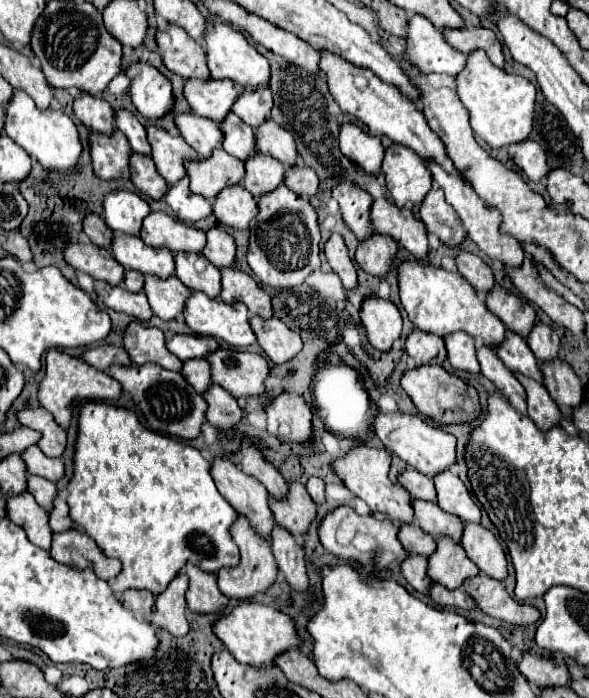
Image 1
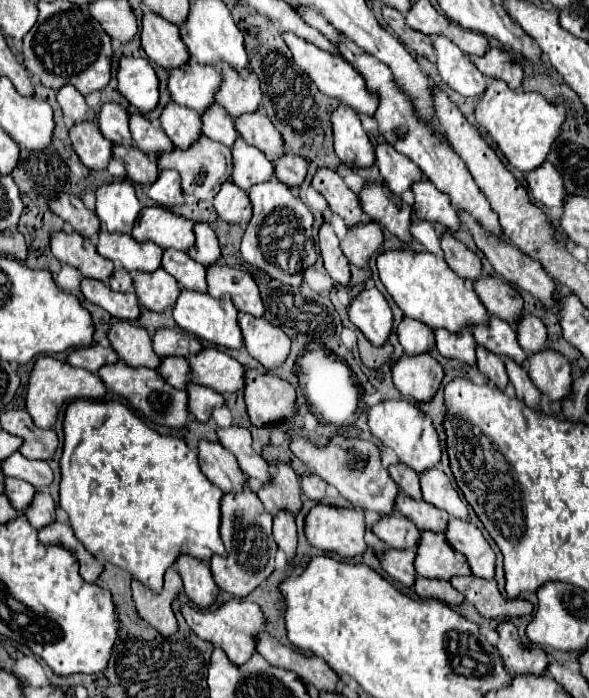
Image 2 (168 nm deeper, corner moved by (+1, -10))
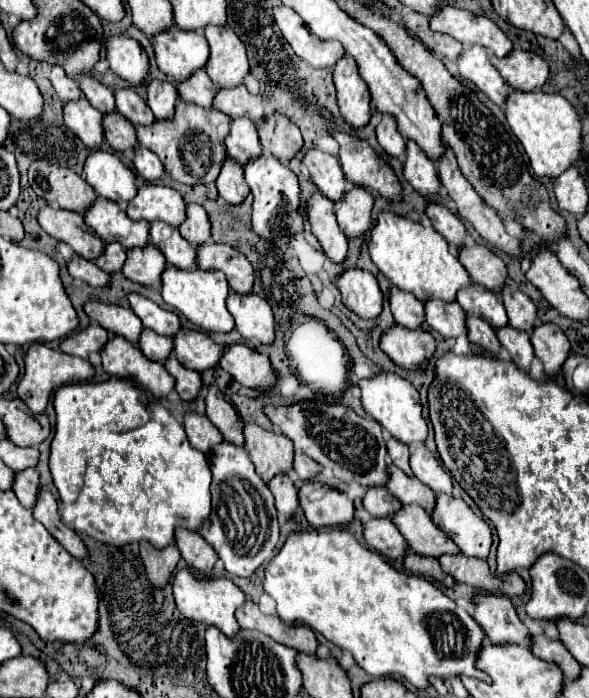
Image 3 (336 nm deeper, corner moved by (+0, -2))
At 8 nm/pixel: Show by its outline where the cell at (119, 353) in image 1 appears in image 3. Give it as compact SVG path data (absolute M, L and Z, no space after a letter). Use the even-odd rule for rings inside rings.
M92 321L86 329L66 337L60 345L60 349L68 355L76 355L82 359L88 359L90 353L102 351L102 347L108 341L108 331L104 331L96 321Z

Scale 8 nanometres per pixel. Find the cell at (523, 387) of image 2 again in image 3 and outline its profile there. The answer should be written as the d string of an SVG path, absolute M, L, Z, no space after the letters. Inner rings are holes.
M504 327L504 331L496 331L498 341L502 343L502 347L510 353L510 359L514 361L514 365L528 373L530 371L530 363L534 359L532 353L532 343L530 343L530 335L524 331L516 331L514 327Z

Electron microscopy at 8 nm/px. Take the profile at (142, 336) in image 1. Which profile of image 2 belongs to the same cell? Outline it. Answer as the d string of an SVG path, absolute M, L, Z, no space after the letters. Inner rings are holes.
M117 321L109 327L107 339L111 347L117 351L119 359L123 359L127 365L151 369L159 367L161 359L155 355L151 347L151 337L143 327L127 321Z

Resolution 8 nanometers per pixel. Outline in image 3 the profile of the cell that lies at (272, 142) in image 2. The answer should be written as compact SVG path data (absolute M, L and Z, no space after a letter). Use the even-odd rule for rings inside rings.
M244 85L232 87L232 89L222 89L216 95L214 109L226 113L230 119L246 117L252 123L262 123L264 121L264 101L260 95L252 95Z

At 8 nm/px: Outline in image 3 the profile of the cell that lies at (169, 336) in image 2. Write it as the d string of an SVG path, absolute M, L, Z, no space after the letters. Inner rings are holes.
M132 293L132 295L128 295L128 301L130 301L134 313L142 319L142 325L152 329L154 333L164 335L164 337L174 337L182 329L176 313L158 307L150 299L146 299L138 293Z

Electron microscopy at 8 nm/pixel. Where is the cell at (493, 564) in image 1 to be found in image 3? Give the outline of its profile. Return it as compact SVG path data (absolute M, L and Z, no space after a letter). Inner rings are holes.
M436 495L436 507L430 517L434 525L462 549L466 557L488 557L492 545L490 527L484 517L476 515L460 497Z

